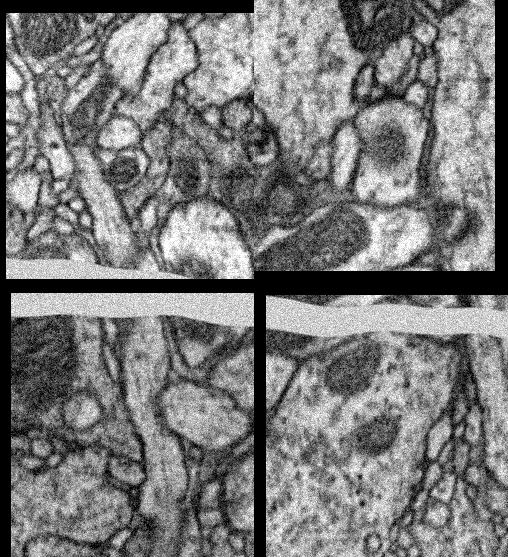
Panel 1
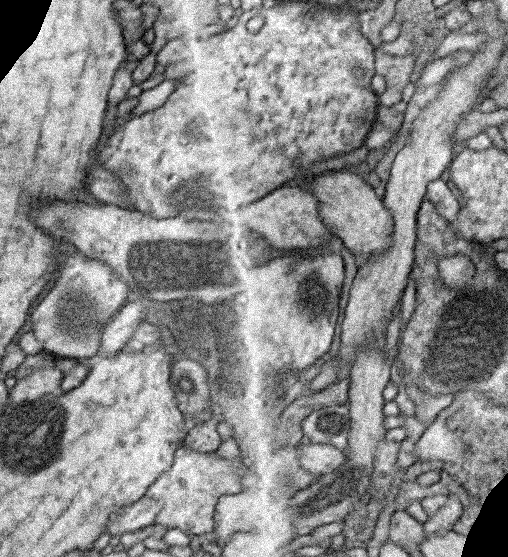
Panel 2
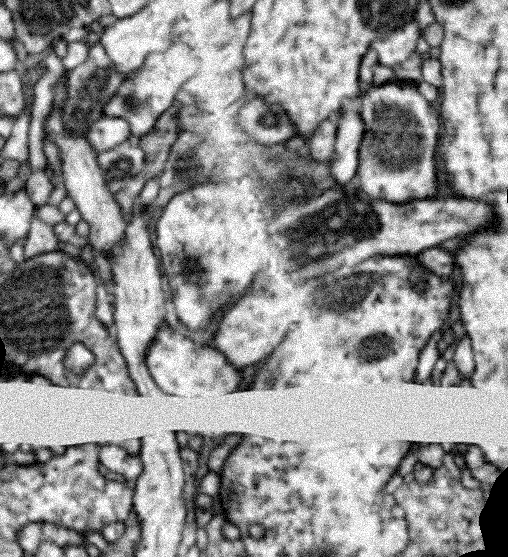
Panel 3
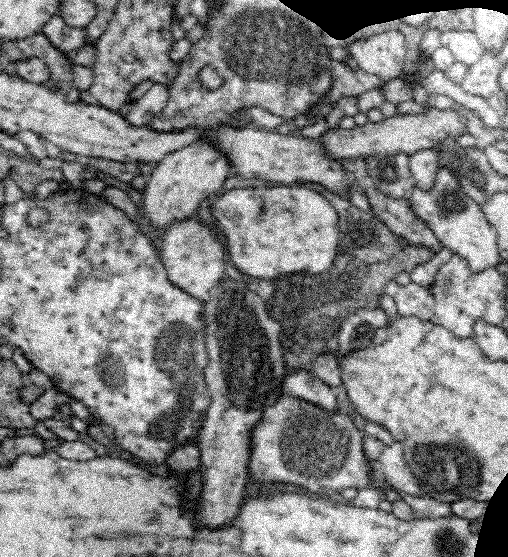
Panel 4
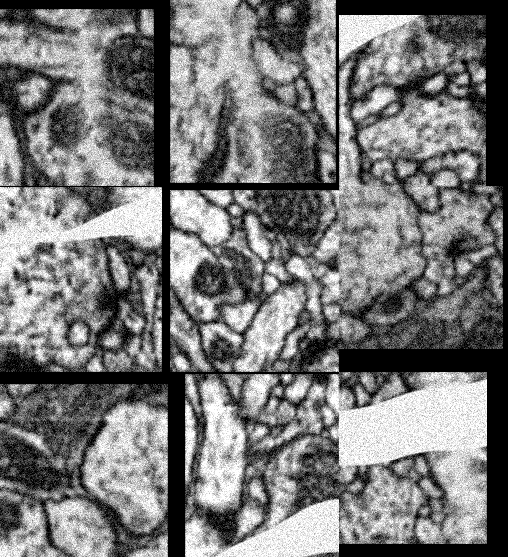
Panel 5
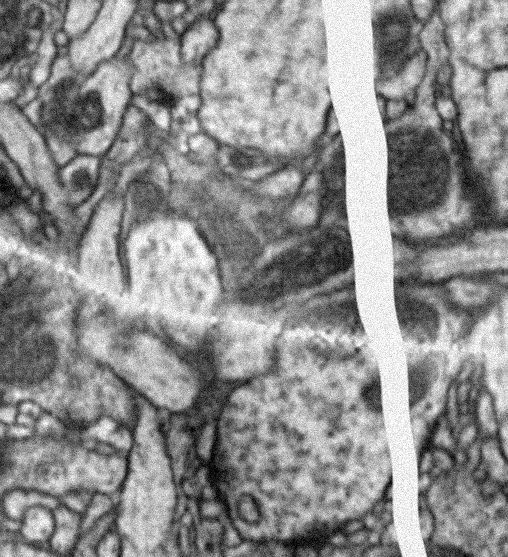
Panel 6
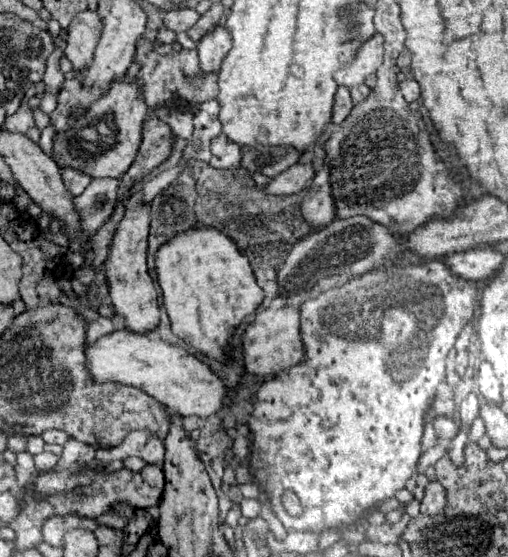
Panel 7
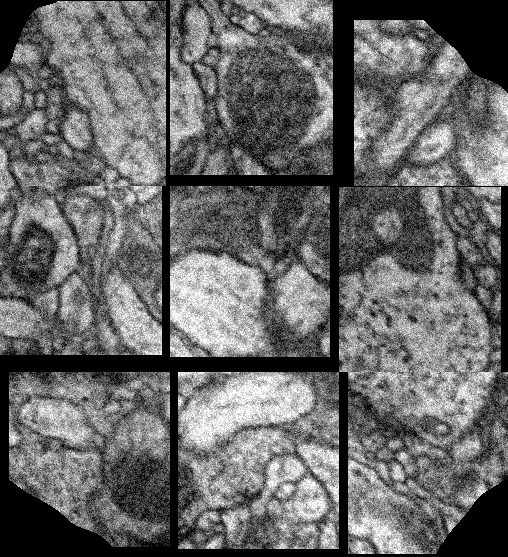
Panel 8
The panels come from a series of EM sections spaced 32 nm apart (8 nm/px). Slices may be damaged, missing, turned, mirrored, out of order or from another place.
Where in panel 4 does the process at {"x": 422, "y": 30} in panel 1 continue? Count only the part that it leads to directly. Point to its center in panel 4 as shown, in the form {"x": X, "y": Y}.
{"x": 404, "y": 513}

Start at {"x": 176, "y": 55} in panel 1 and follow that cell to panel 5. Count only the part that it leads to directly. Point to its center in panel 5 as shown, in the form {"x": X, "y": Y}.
{"x": 201, "y": 284}

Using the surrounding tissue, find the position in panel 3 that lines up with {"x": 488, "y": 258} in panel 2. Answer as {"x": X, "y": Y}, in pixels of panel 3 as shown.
{"x": 55, "y": 379}

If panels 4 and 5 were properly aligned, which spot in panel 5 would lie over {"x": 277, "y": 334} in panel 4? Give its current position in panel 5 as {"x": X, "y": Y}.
{"x": 34, "y": 432}

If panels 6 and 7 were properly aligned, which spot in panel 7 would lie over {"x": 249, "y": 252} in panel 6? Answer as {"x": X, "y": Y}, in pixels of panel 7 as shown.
{"x": 278, "y": 249}

